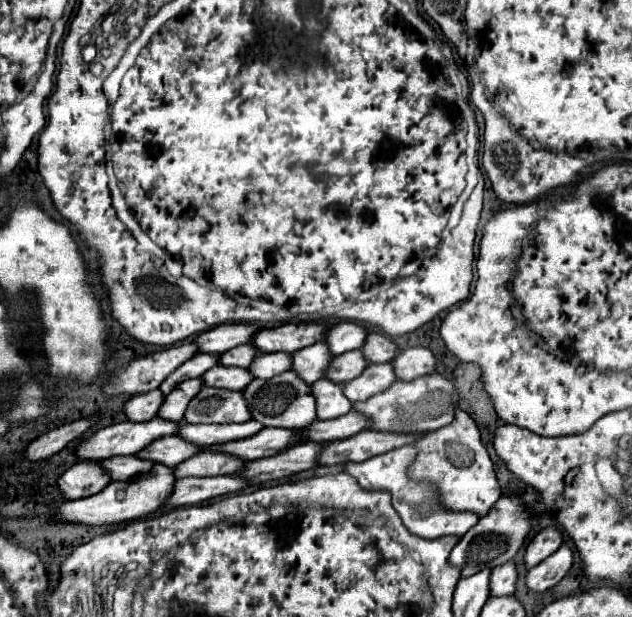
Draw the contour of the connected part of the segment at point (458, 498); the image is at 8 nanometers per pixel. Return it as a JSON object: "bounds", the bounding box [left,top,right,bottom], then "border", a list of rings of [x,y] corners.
{"bounds":[409,408,501,516],"border":[[[455,408],[455,418],[449,426],[427,432],[417,442],[413,442],[417,448],[415,462],[409,466],[409,478],[413,482],[429,482],[437,488],[441,506],[447,510],[469,510],[477,516],[485,516],[491,506],[499,500],[501,488],[495,478],[493,462],[481,444],[479,428],[475,426],[473,418],[463,412],[461,408]]]}

